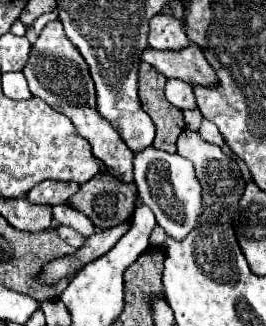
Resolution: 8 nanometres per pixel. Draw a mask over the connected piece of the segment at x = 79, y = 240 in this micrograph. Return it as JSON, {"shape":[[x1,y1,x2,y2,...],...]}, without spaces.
{"shape":[[57,226,55,230,57,230,57,234,59,234,67,244,71,244,71,246,75,246,75,248,81,248,81,246,87,242,85,236,81,236,79,232,75,232,75,230,69,228,69,226]]}

